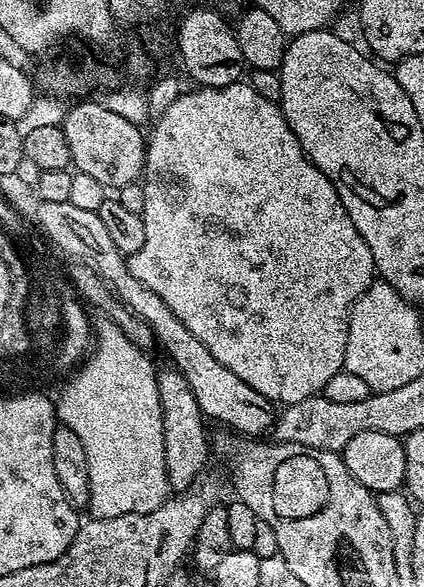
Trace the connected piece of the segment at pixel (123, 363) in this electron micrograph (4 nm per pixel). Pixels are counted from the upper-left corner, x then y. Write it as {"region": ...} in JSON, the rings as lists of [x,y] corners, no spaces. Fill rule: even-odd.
{"region":[[[100,314],[91,320],[91,351],[83,363],[70,375],[61,397],[56,397],[57,419],[64,427],[75,430],[87,450],[87,478],[91,486],[89,495],[90,517],[119,518],[123,514],[147,514],[165,503],[171,489],[165,459],[163,458],[163,414],[159,406],[158,369],[148,360],[142,349],[136,348],[127,336]]]}

